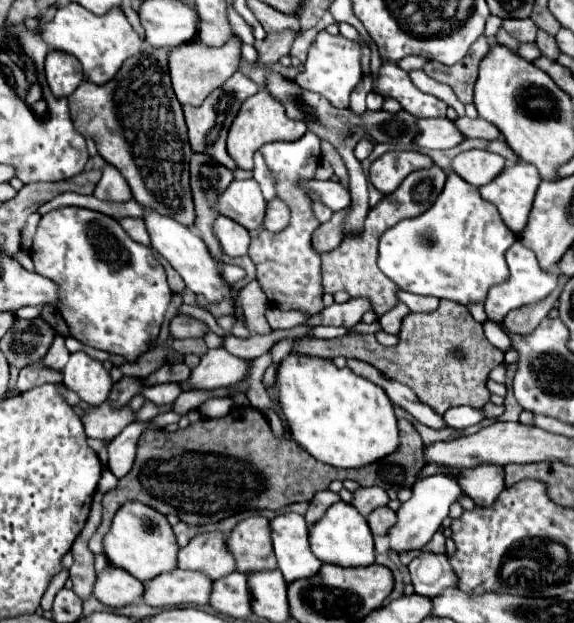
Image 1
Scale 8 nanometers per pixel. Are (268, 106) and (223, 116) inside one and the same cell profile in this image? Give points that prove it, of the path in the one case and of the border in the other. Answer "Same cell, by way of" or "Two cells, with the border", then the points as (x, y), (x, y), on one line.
Two cells, with the border (238, 167), (227, 152), (226, 139), (231, 124), (237, 117), (243, 102), (247, 98), (254, 96), (260, 89)

